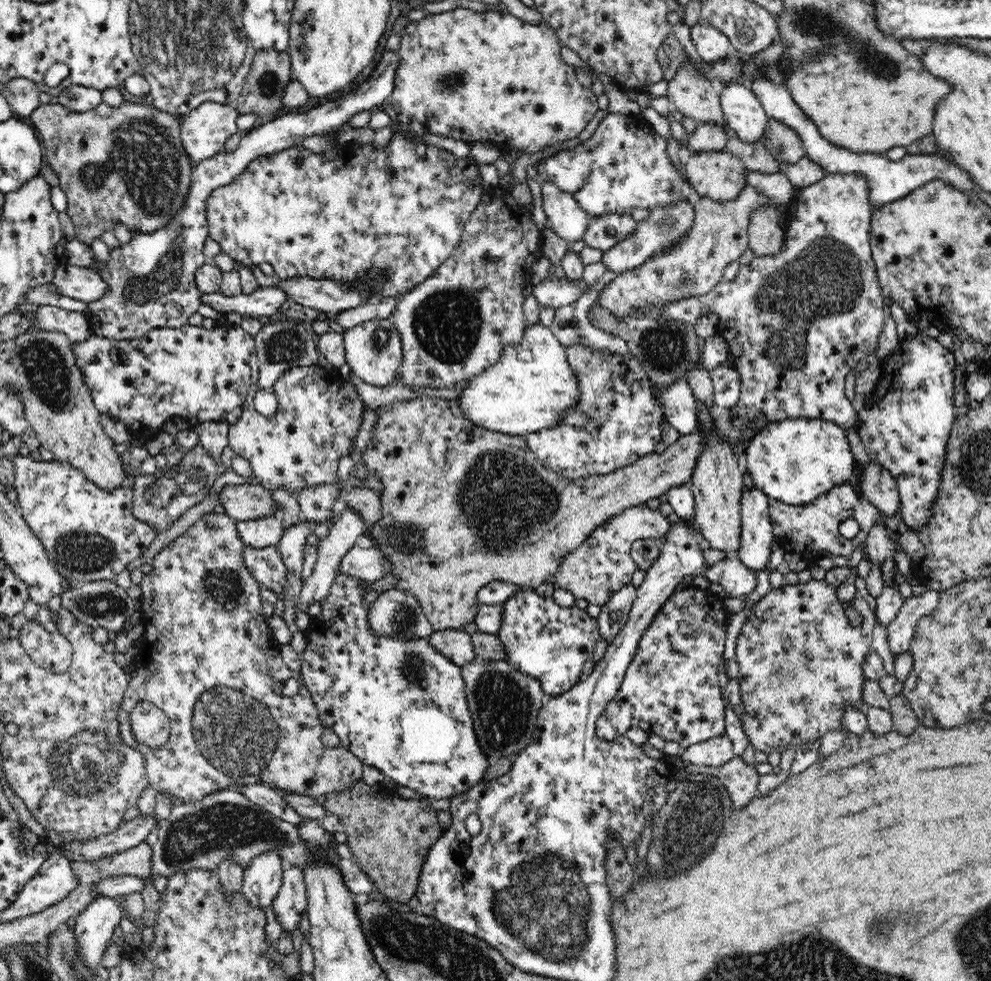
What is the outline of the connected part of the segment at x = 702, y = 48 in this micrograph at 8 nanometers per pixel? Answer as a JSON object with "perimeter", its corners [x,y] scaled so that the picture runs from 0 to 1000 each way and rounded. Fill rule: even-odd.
{"perimeter":[[[702,24],[697,28],[697,40],[702,55],[712,64],[723,64],[731,61],[740,53],[735,38],[725,30],[714,24]]]}

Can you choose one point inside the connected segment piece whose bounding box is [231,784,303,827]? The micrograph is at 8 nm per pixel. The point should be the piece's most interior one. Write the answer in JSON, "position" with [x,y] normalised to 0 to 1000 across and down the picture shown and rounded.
{"position":[274,817]}

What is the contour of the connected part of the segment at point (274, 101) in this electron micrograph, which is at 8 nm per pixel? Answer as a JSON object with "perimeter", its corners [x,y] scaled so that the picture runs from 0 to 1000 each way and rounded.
{"perimeter":[[[268,50],[258,52],[255,58],[254,70],[247,80],[244,94],[237,105],[241,116],[256,114],[261,117],[262,123],[275,120],[286,108],[285,99],[291,83],[295,81],[294,73],[294,59],[291,51]]]}

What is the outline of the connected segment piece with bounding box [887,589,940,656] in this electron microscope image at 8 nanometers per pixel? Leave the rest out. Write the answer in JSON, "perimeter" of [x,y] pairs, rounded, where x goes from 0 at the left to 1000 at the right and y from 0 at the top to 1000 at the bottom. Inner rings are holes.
{"perimeter":[[[936,600],[928,607],[915,610],[904,630],[895,636],[897,662],[902,669],[916,665],[926,632],[938,626],[949,612],[949,603]]]}

